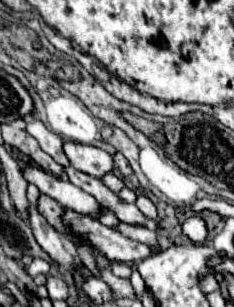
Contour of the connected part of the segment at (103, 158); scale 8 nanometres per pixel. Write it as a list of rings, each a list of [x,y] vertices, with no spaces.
[[[64,142],[64,154],[76,170],[96,178],[104,176],[114,166],[112,156],[96,146],[78,146],[78,142]]]

